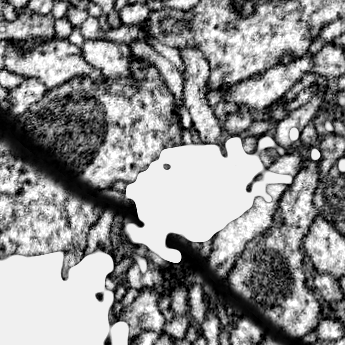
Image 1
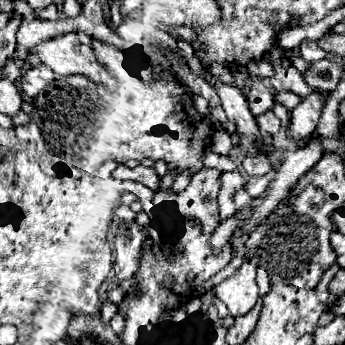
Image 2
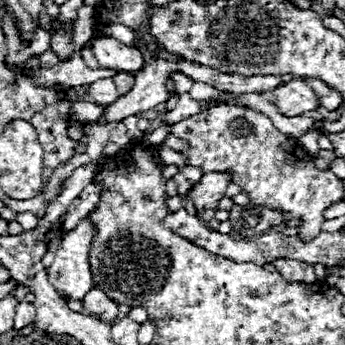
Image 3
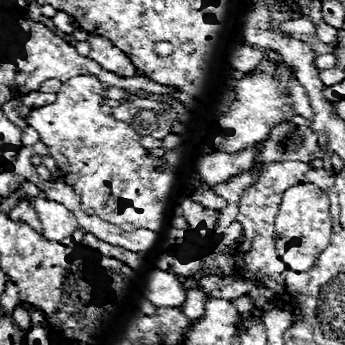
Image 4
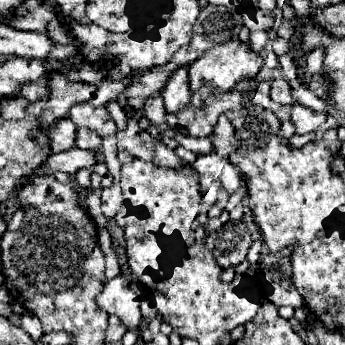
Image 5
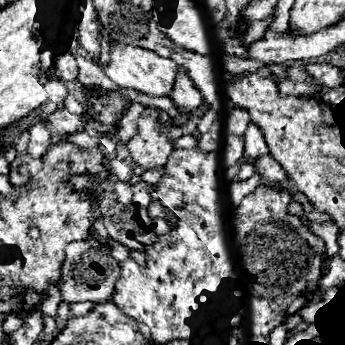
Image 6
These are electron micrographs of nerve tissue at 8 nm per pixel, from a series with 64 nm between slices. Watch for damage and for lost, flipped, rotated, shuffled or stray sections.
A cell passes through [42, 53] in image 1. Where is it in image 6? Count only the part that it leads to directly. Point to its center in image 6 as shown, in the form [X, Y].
[134, 68]

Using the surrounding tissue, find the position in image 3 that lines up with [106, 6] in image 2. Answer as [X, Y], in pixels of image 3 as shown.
[14, 245]

